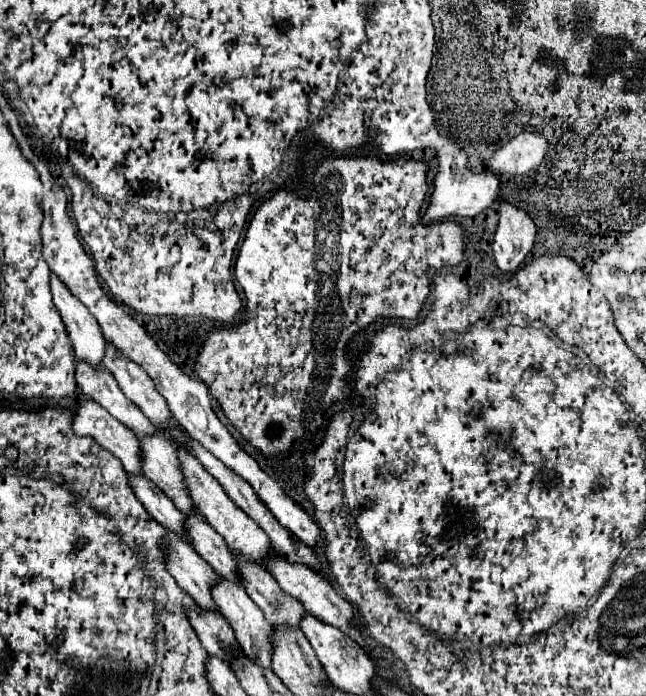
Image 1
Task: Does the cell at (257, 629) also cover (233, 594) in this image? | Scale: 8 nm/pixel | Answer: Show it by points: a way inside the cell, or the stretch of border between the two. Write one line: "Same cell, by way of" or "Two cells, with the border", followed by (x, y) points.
Same cell, by way of (248, 615)

